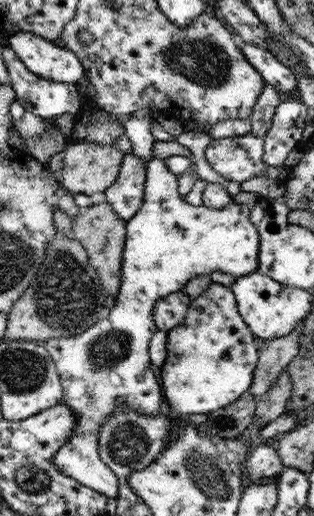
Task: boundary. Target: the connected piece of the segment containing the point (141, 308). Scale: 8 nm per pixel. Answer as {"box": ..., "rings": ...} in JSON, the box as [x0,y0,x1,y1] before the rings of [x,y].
{"box":[47,158,260,498],"rings":[[[153,158],[149,160],[146,165],[146,180],[144,183],[144,198],[139,211],[135,212],[135,215],[128,219],[126,222],[126,240],[124,243],[124,250],[122,255],[122,266],[121,266],[121,283],[119,286],[119,293],[114,299],[114,306],[101,316],[95,325],[92,325],[87,331],[81,333],[81,335],[69,337],[69,338],[53,338],[47,341],[47,351],[50,352],[50,356],[53,357],[55,364],[57,365],[58,375],[61,377],[62,388],[65,389],[65,395],[63,395],[62,403],[71,407],[71,410],[77,414],[77,427],[71,434],[70,440],[65,442],[58,452],[53,455],[54,466],[58,467],[59,471],[62,471],[67,477],[79,481],[83,486],[89,487],[109,498],[116,498],[118,495],[118,477],[114,471],[111,471],[110,467],[107,467],[106,463],[99,455],[99,436],[103,424],[107,422],[107,418],[117,412],[117,407],[120,405],[126,405],[135,410],[135,412],[143,416],[153,416],[153,414],[159,414],[161,410],[161,404],[163,398],[162,388],[159,386],[159,381],[155,377],[155,373],[151,370],[151,363],[149,359],[149,345],[152,335],[157,333],[157,326],[154,322],[154,309],[157,302],[164,297],[167,297],[170,293],[175,291],[183,291],[190,279],[194,277],[209,276],[213,271],[222,271],[234,277],[243,277],[257,271],[258,269],[258,253],[260,248],[260,235],[255,224],[250,220],[250,210],[246,204],[235,204],[231,203],[223,207],[223,209],[213,209],[201,204],[200,206],[194,206],[187,203],[183,196],[178,192],[178,177],[166,166],[164,160]]]}

